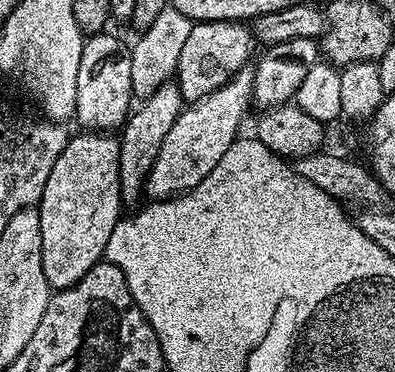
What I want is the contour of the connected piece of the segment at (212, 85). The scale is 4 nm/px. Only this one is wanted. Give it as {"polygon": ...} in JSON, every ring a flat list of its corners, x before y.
{"polygon":[[230,20,208,24,192,23,189,38,182,47,177,71,177,83,184,101,200,100,213,94,213,90,225,86,225,82,232,80,238,72,252,63,256,55,255,48,257,49,257,41,246,23]]}

